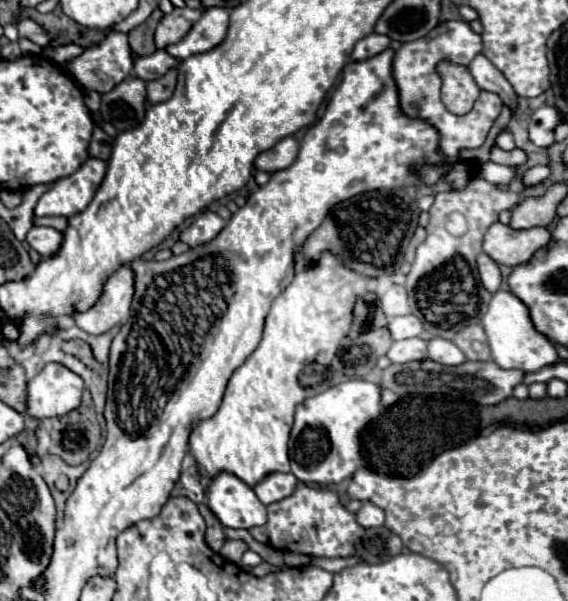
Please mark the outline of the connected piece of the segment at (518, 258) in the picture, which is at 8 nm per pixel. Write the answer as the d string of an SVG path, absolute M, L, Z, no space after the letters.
M513 207L513 217L509 225L503 225L499 221L493 223L483 239L483 251L501 265L517 267L521 263L527 263L537 249L549 243L551 233L543 227L542 220L526 216L517 207Z

